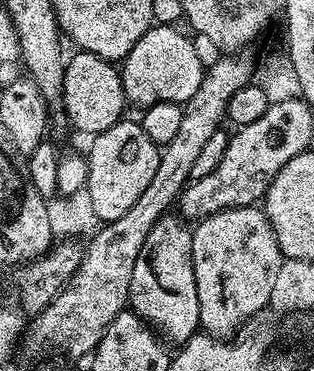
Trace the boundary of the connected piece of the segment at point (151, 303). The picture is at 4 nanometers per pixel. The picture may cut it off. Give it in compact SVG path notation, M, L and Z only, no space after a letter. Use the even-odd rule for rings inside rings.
M176 213L162 215L151 232L147 232L147 240L143 240L143 248L139 248L139 260L135 260L135 268L131 268L128 305L166 343L183 344L198 333L201 321L199 292L195 292L193 231L190 223Z

